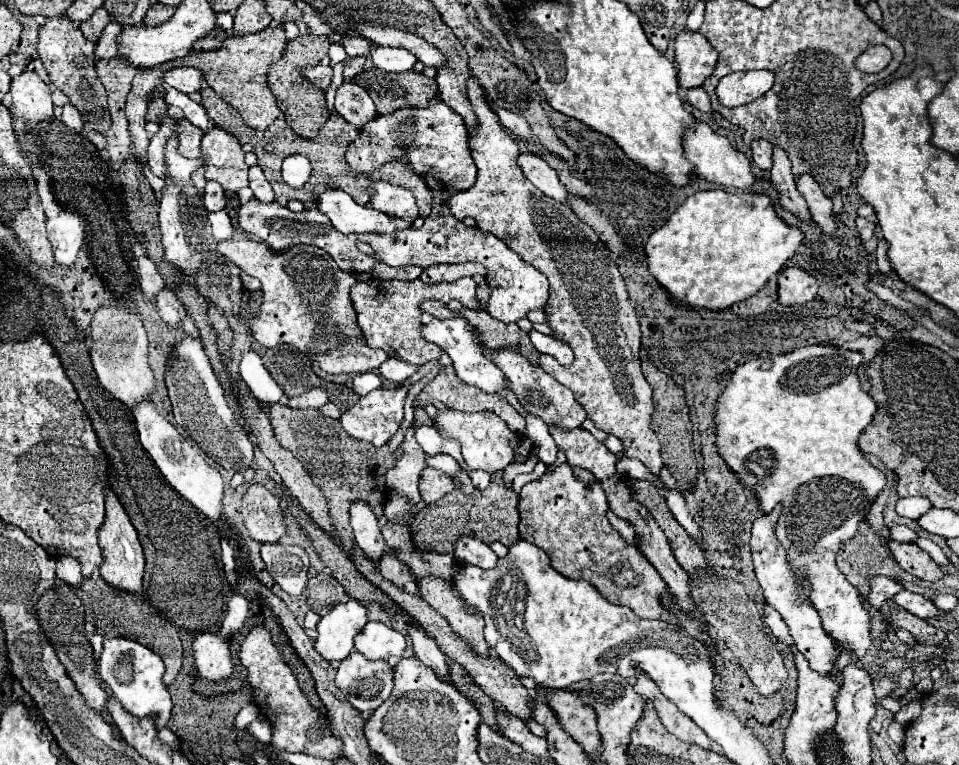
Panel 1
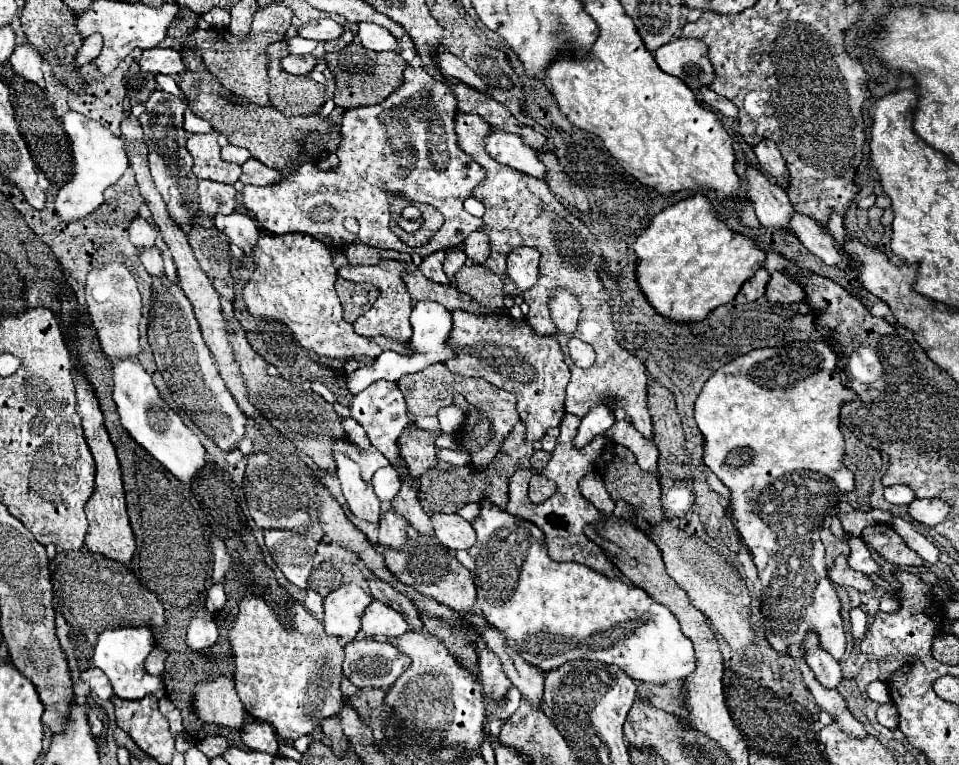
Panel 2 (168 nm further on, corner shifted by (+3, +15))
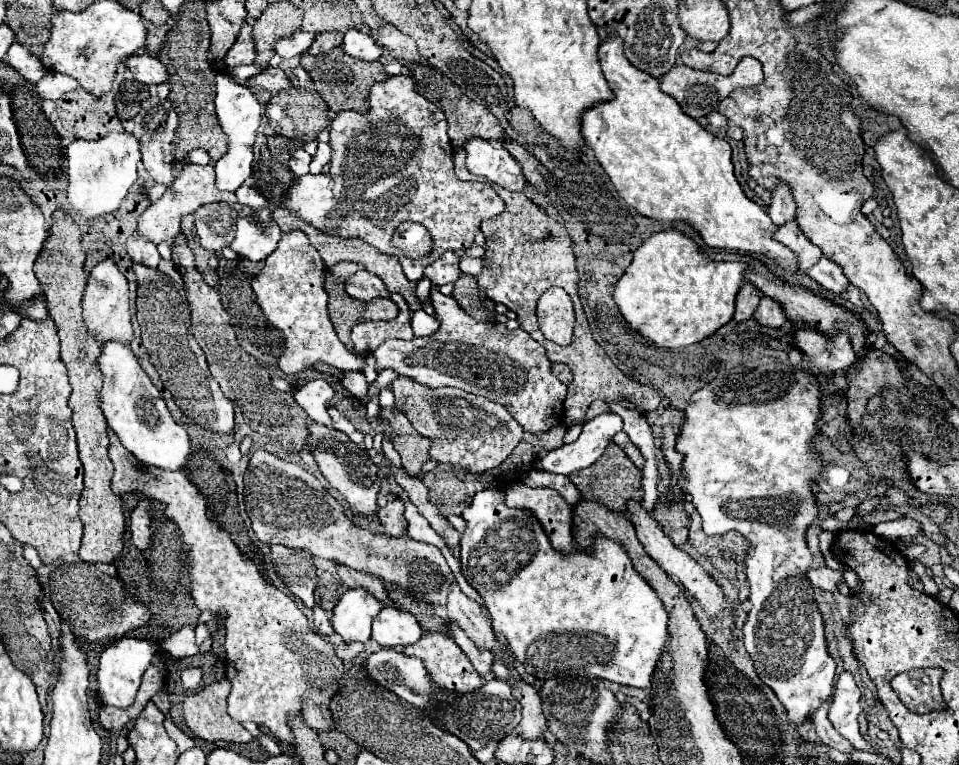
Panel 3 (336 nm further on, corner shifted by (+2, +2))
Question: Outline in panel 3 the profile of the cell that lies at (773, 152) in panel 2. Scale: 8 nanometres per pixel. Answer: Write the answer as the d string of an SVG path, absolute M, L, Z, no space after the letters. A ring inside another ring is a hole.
M787 184L779 186L775 192L773 192L773 202L769 206L769 216L773 220L775 226L783 226L791 220L795 220L795 202L793 202L793 196L791 196L791 190Z

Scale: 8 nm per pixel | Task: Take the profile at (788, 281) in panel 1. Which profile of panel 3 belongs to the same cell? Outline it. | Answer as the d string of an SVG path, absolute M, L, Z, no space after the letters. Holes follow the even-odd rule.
M765 296L761 298L761 304L757 306L753 318L755 318L755 322L759 322L761 326L767 326L767 328L781 328L787 322L783 308L775 300L765 298Z

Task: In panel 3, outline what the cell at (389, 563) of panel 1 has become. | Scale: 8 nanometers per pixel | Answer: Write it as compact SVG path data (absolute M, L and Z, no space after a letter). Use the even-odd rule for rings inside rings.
M395 498L379 508L377 516L379 516L379 522L381 522L385 534L389 534L389 536L403 536L405 534L407 520L403 516L403 510L405 510L405 506L403 506L401 498Z

